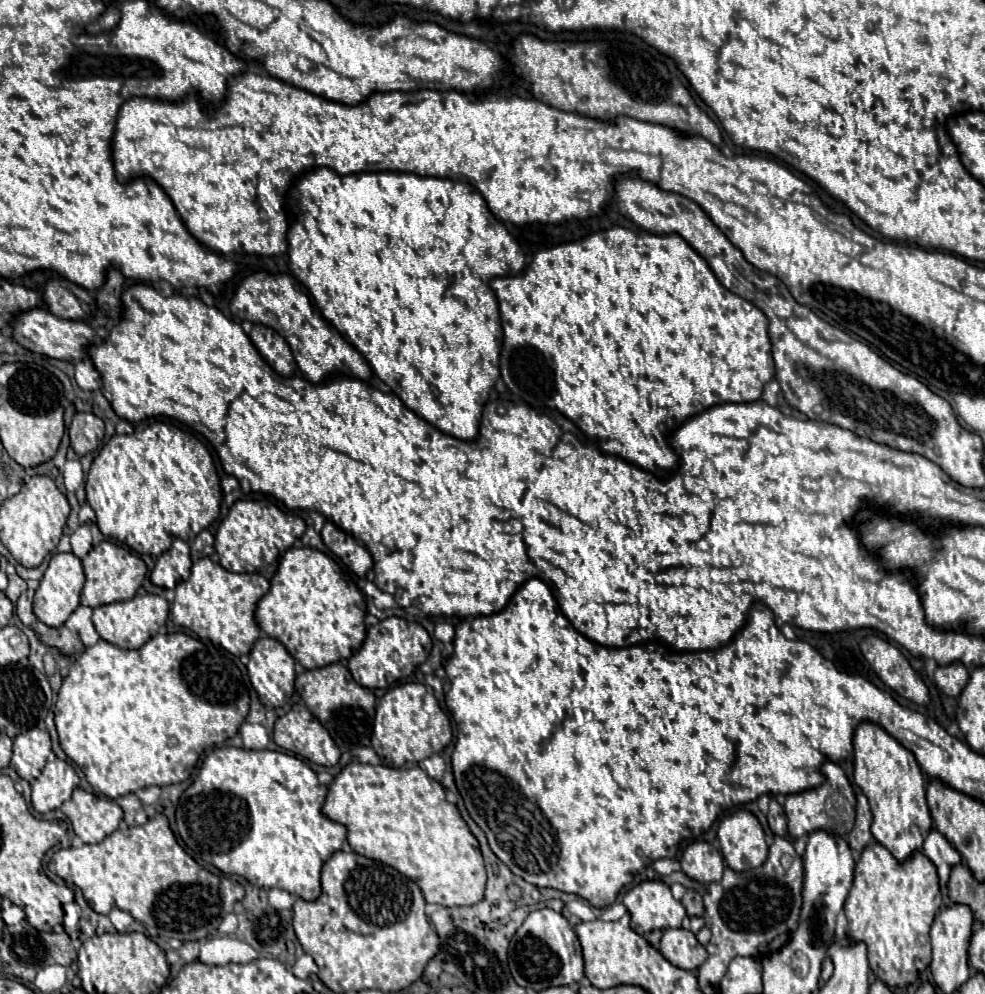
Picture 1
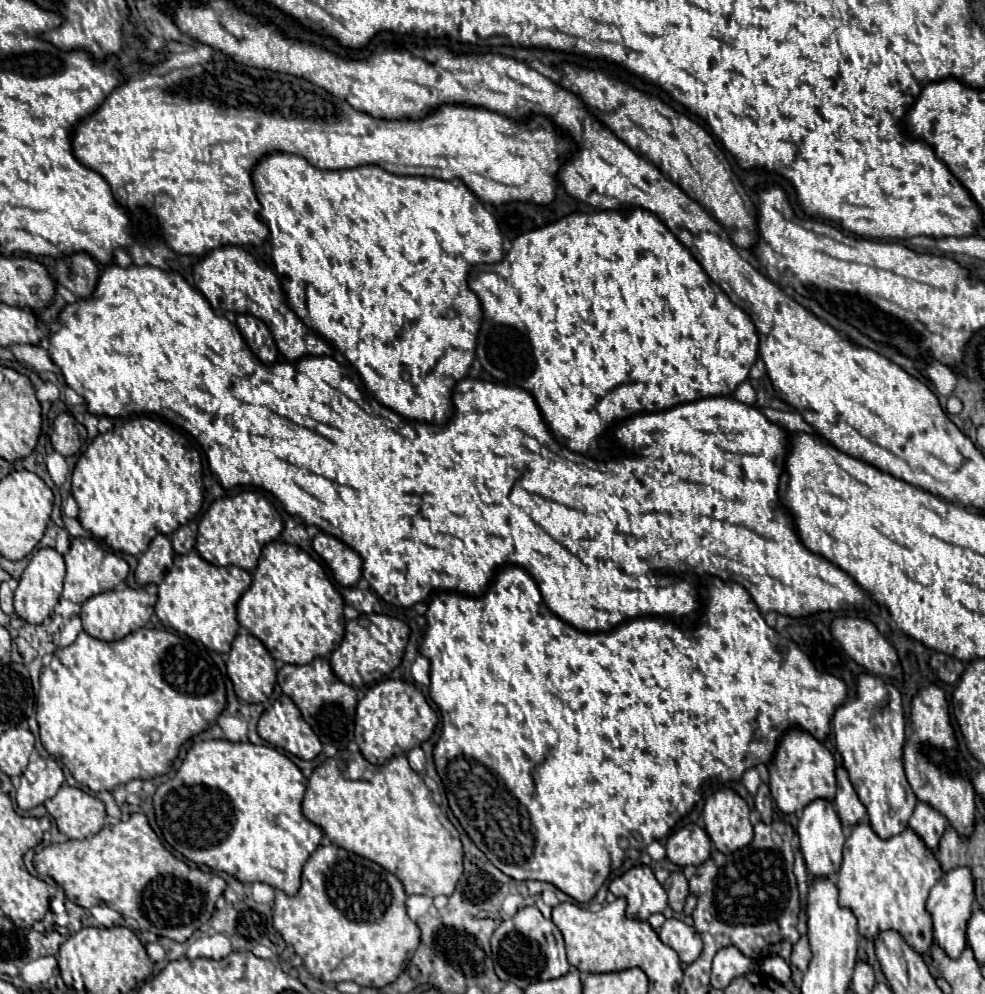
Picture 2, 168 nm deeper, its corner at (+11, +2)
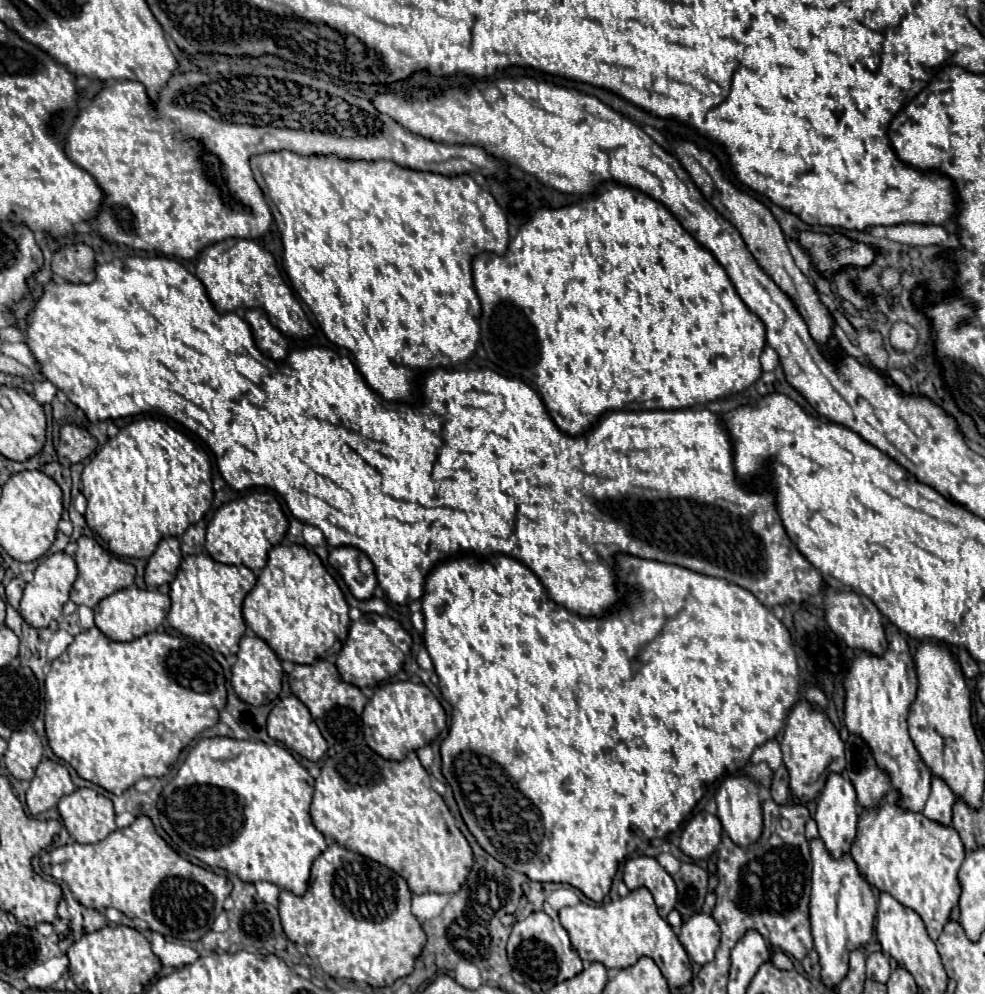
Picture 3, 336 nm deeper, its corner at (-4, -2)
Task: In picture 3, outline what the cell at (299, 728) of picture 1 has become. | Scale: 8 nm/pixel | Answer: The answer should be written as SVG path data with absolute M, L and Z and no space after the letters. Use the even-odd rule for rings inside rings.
M286 696L272 708L268 736L308 760L320 760L328 750L314 718L296 696Z

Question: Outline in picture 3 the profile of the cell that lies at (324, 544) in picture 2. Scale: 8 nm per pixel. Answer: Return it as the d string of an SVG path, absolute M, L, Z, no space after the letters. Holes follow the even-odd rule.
M340 546L330 550L328 562L332 568L340 572L346 586L350 588L352 596L358 600L368 600L376 588L376 574L372 562L366 558L364 552L352 546Z

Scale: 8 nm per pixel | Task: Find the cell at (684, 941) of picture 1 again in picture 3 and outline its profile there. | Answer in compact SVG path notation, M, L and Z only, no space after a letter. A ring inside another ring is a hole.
M698 912L682 926L678 938L696 964L708 964L720 944L720 928L712 914Z

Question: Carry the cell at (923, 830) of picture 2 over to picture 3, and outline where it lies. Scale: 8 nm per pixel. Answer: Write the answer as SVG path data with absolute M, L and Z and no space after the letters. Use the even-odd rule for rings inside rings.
M932 776L930 798L928 798L922 814L930 820L940 822L940 824L950 824L952 822L952 802L954 800L956 800L956 796L950 790L950 786L942 778Z

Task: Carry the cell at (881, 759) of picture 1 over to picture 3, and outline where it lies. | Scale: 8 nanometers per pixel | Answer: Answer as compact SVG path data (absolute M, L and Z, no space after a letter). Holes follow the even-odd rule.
M886 622L884 628L888 638L888 650L882 656L858 652L844 678L844 722L852 734L860 734L868 742L868 746L872 746L878 766L890 774L892 786L900 792L900 806L912 812L922 812L924 802L928 800L932 774L930 768L924 764L922 756L918 754L908 734L906 722L908 708L916 698L918 688L914 660L902 632L892 622Z

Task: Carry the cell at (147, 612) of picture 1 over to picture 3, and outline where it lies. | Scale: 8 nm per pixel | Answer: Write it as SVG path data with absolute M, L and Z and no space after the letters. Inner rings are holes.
M136 586L124 588L114 592L112 596L100 600L94 608L96 626L112 640L116 642L130 642L134 638L140 638L148 632L154 632L162 626L170 610L170 596L162 594L158 590L140 590Z

